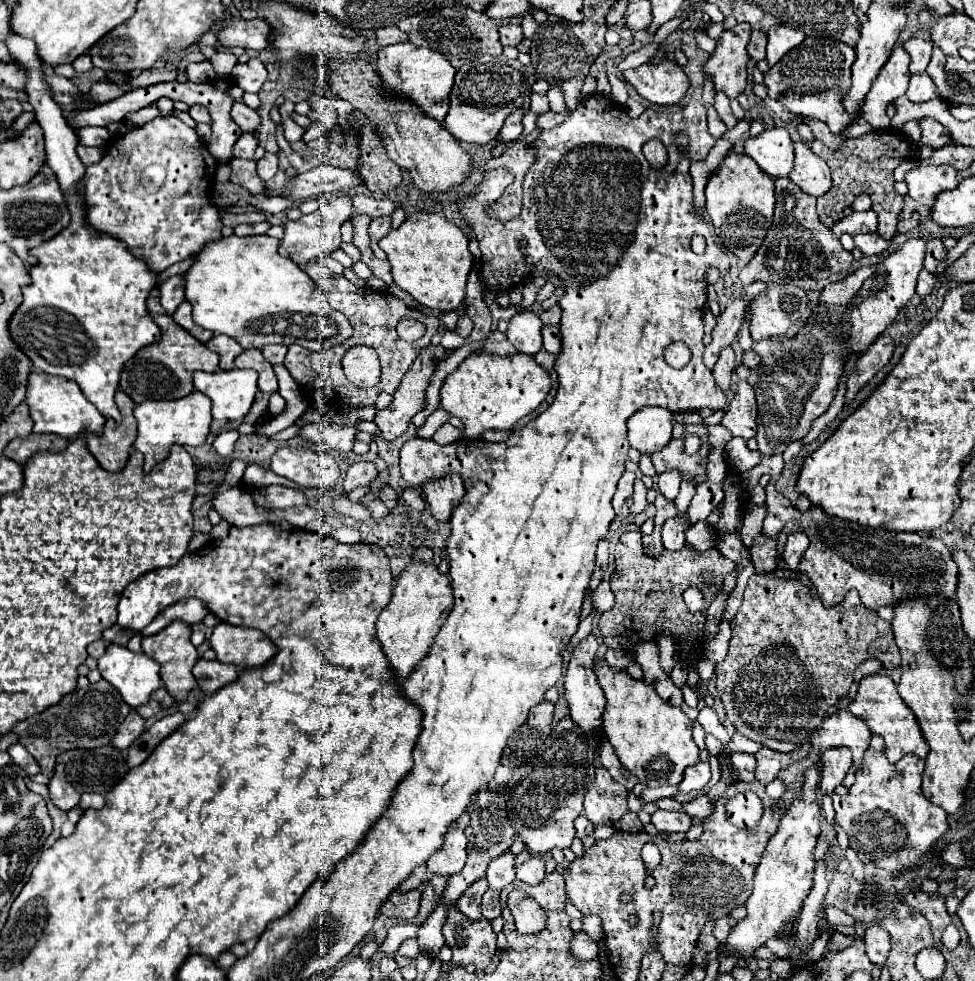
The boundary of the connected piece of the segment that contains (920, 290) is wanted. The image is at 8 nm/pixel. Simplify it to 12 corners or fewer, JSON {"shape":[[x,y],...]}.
{"shape":[[922,270],[918,276],[916,294],[920,298],[934,290],[936,276]]}

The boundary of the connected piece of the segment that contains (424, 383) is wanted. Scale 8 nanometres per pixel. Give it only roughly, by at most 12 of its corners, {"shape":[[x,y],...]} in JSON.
{"shape":[[426,346],[392,404],[374,416],[384,440],[426,408],[426,388],[446,348]]}

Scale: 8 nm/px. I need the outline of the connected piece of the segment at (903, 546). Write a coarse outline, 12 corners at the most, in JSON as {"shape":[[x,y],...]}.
{"shape":[[800,512],[798,568],[824,606],[956,596],[934,536]]}

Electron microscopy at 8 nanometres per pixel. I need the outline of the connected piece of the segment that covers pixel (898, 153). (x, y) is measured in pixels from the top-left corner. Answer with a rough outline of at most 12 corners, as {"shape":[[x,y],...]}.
{"shape":[[878,129],[810,150],[832,172],[818,214],[868,194],[878,234],[892,240],[904,198],[894,168],[916,158],[898,130]]}

